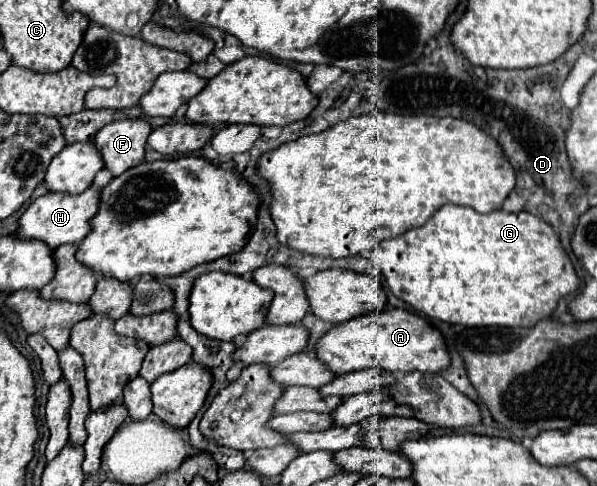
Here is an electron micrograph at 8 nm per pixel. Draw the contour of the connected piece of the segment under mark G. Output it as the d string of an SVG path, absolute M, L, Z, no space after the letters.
M443 205L439 211L435 211L435 215L423 227L409 229L407 233L395 237L395 239L385 239L377 247L373 247L371 251L373 251L373 257L371 257L373 263L383 269L387 287L391 289L391 293L395 297L403 299L415 311L423 313L429 319L441 319L441 321L459 323L459 325L465 325L465 327L487 327L487 325L493 325L493 327L533 327L537 321L551 317L551 313L555 311L559 299L565 297L565 295L569 295L569 293L573 293L579 287L579 281L577 281L577 273L573 269L573 263L571 263L569 255L565 253L565 249L561 247L561 241L559 241L555 229L549 223L545 223L543 219L539 219L537 215L531 215L527 211L521 211L521 213L495 211L495 213L481 215L481 213L475 213L469 207Z

